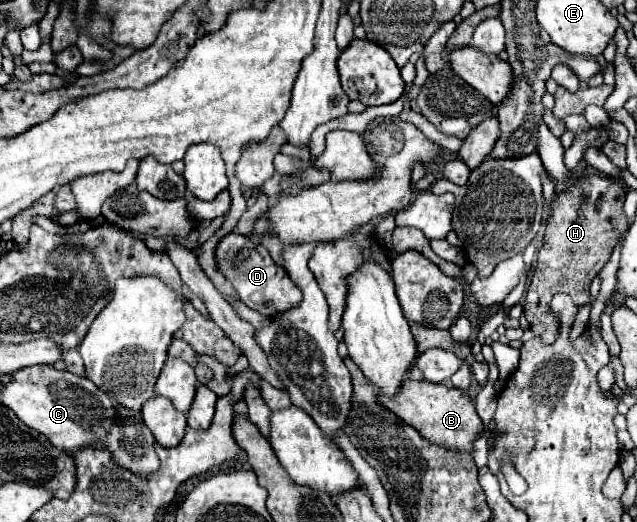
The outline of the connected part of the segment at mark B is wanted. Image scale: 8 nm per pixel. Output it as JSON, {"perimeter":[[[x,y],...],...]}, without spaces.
{"perimeter":[[[403,380],[395,396],[385,396],[377,390],[377,400],[383,404],[383,408],[395,412],[395,416],[399,416],[405,424],[411,424],[427,442],[435,442],[443,448],[471,452],[473,440],[483,430],[481,418],[475,412],[475,402],[463,390],[447,388],[443,384]]]}

